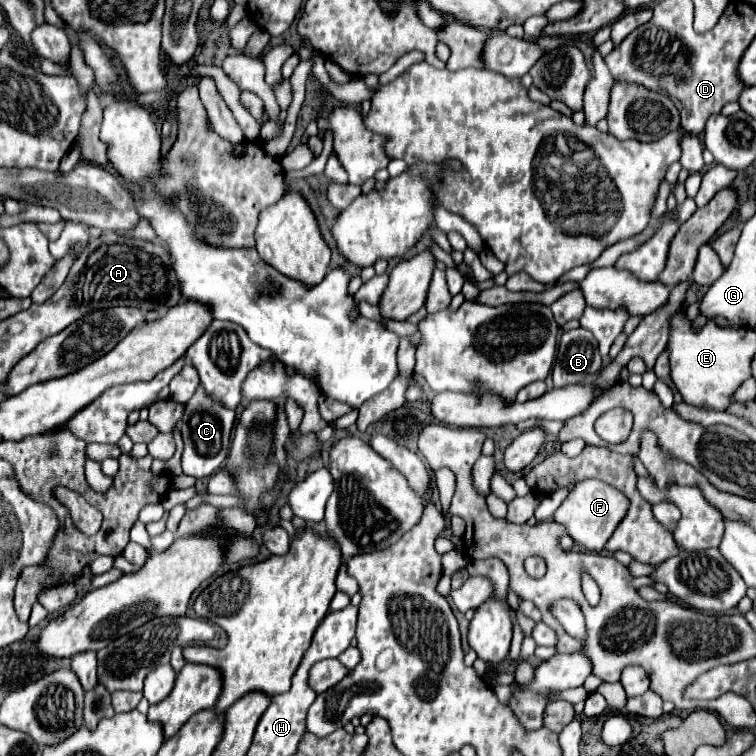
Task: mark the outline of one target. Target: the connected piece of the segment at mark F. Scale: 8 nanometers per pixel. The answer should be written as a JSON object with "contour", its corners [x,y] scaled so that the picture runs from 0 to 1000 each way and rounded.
{"contour":[[[771,635],[761,643],[761,648],[753,653],[753,659],[737,672],[731,688],[745,693],[750,698],[750,706],[769,722],[774,722],[779,730],[795,730],[800,717],[808,712],[819,690],[827,685],[832,675],[832,659],[813,648],[811,643],[795,638],[795,635]]]}

